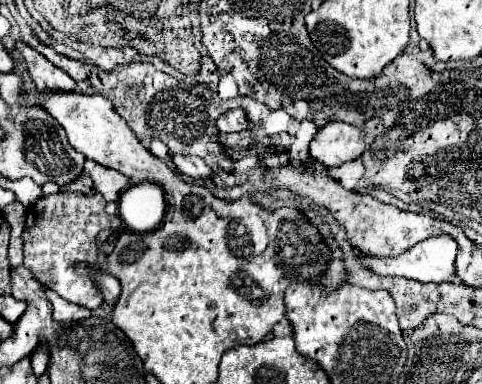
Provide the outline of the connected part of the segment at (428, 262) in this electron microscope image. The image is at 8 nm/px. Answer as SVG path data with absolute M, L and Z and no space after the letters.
M434 236L434 238L426 238L422 242L418 242L416 246L412 246L410 250L406 250L406 254L400 254L398 258L374 258L372 254L354 250L356 258L368 268L374 270L374 274L382 274L382 276L404 276L404 278L412 278L418 282L432 282L432 284L440 284L440 282L456 282L458 274L456 274L456 240L452 240L450 236Z

